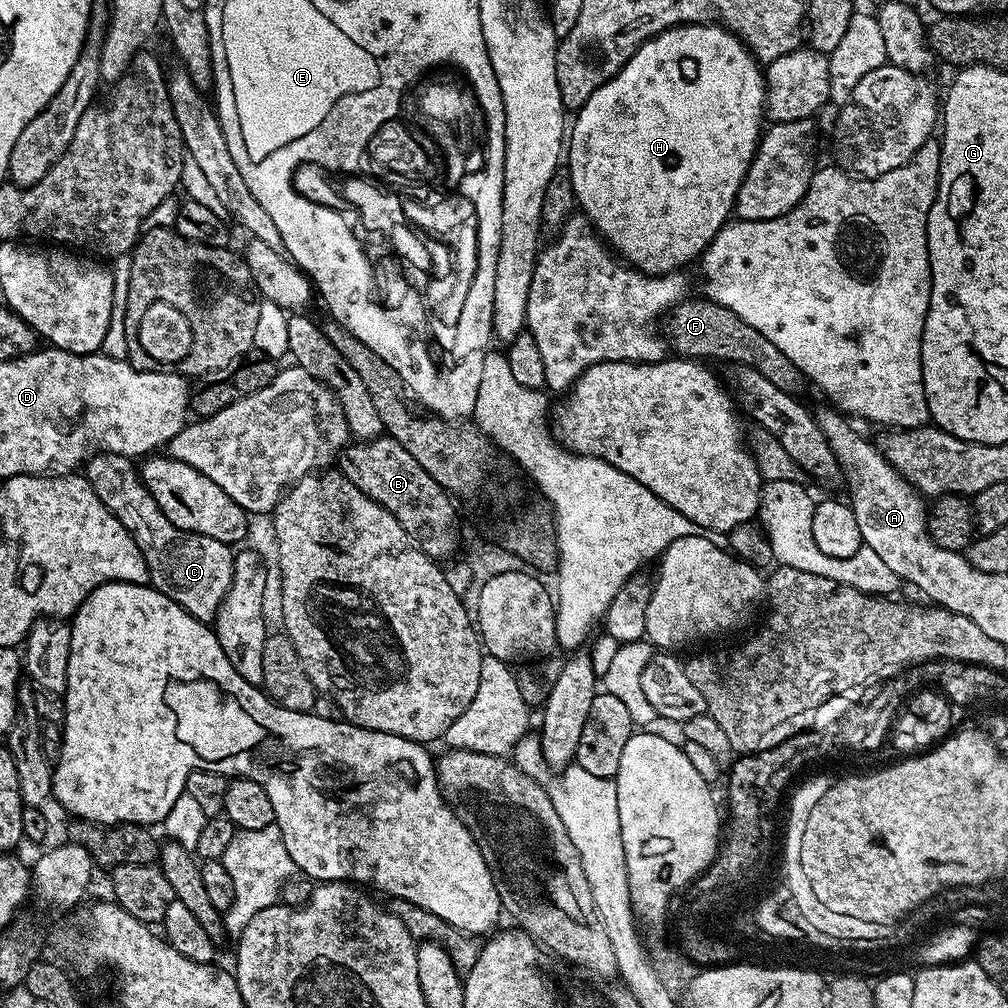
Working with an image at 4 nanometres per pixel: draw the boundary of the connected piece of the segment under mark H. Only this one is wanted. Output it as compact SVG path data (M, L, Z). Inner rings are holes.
M682 24L679 28L668 28L664 32L660 32L657 36L652 36L644 43L641 48L631 56L626 62L626 66L622 66L622 70L618 70L618 74L614 78L610 78L602 86L598 86L598 90L594 90L594 94L590 94L590 98L586 98L586 102L575 113L576 121L571 121L570 135L566 140L566 171L572 185L574 186L574 194L576 195L576 203L579 211L592 221L597 232L601 237L614 249L617 256L621 260L638 269L639 272L645 272L647 276L664 276L667 272L674 272L683 269L683 264L688 264L692 259L703 257L704 252L708 248L708 243L720 233L721 228L729 223L730 217L733 215L736 207L736 195L742 186L742 178L746 178L746 170L750 170L750 162L756 157L756 147L760 144L762 135L762 125L766 120L766 109L764 107L764 72L755 56L748 51L748 46L741 42L732 32L728 32L725 28L718 24Z

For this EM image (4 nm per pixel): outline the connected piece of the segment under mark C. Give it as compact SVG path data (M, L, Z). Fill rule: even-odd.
M99 451L88 457L82 468L83 475L90 482L94 494L126 526L134 538L142 558L146 558L148 578L151 587L157 588L166 598L178 602L194 618L208 622L215 617L226 594L232 589L236 569L233 549L215 538L206 538L186 530L178 530L162 514L158 502L140 480L140 474L133 457L114 452Z

